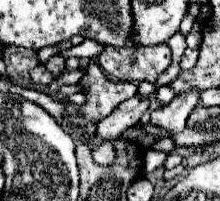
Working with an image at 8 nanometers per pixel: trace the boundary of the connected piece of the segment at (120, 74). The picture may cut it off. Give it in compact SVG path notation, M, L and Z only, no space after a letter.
M129 38L121 42L121 46L105 46L99 54L99 66L113 80L123 82L153 82L159 74L169 66L171 50L167 44L155 44L153 48L137 48L137 44L129 44Z

